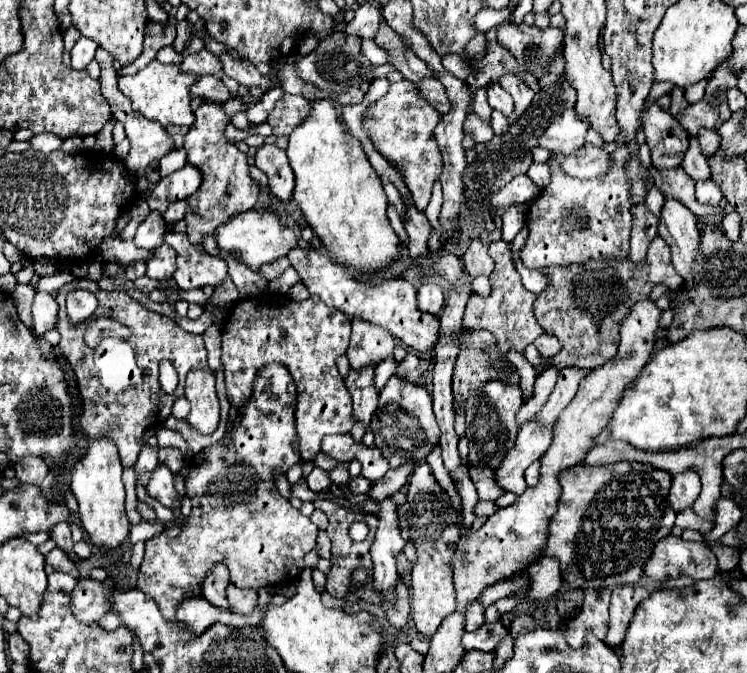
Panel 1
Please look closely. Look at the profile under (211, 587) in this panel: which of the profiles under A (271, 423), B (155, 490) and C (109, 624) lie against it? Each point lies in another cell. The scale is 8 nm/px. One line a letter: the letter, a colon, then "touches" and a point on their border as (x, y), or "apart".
A: touches (211, 571)
B: apart
C: apart

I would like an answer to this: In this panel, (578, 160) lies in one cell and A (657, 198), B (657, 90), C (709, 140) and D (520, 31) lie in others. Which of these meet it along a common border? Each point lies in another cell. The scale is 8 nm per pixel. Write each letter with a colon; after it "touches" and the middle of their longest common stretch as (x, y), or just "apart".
A: apart
B: apart
C: apart
D: apart

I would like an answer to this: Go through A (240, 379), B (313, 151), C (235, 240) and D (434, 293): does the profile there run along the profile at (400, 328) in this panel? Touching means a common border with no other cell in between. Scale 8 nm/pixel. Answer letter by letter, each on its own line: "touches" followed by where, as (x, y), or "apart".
A: touches (332, 307)
B: touches (336, 262)
C: touches (293, 248)
D: touches (418, 308)

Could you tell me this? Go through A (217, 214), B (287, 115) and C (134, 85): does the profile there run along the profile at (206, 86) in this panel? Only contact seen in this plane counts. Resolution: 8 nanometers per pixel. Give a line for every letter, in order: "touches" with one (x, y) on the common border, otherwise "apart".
A: touches (213, 101)
B: apart
C: touches (192, 86)

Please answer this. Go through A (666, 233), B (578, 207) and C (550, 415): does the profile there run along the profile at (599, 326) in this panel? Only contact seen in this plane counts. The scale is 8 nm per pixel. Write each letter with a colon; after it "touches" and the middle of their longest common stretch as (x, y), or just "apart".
A: touches (671, 259)
B: touches (584, 262)
C: touches (576, 367)

